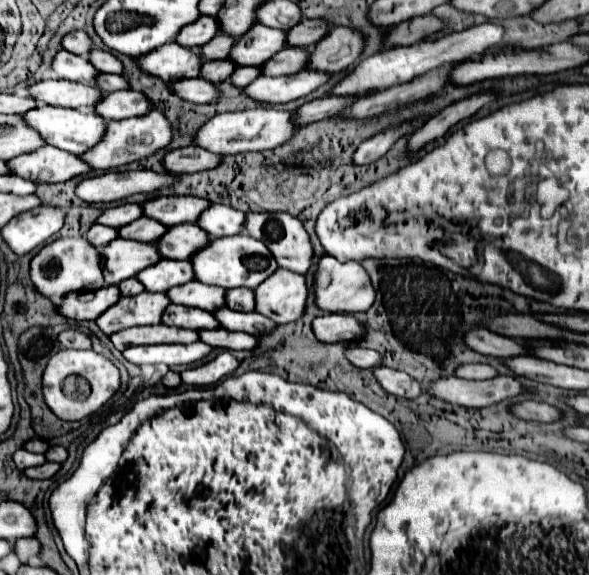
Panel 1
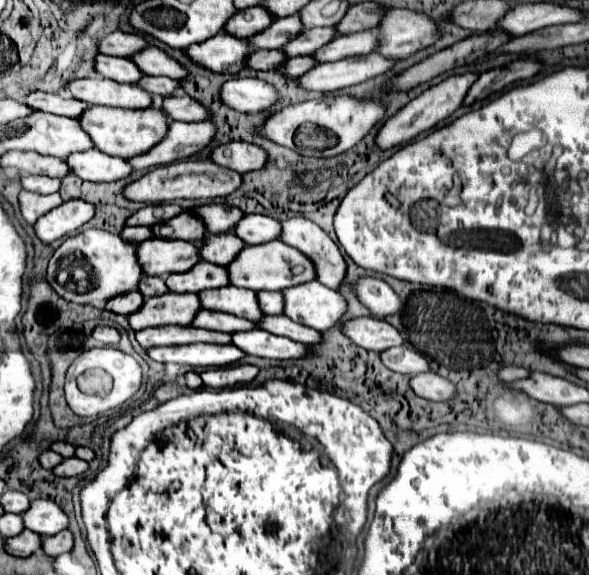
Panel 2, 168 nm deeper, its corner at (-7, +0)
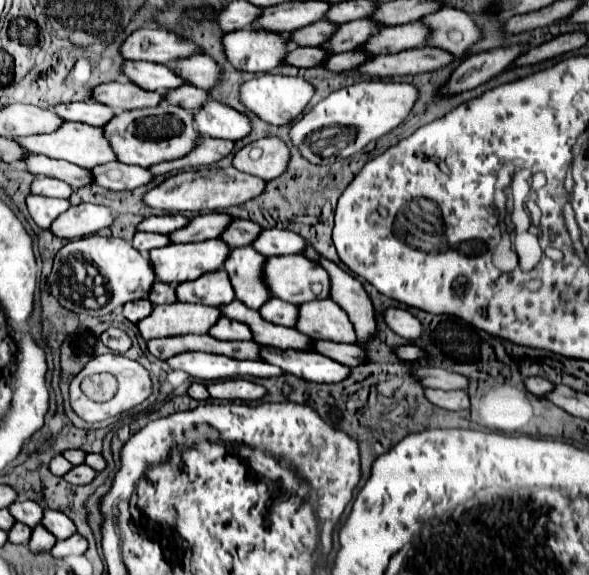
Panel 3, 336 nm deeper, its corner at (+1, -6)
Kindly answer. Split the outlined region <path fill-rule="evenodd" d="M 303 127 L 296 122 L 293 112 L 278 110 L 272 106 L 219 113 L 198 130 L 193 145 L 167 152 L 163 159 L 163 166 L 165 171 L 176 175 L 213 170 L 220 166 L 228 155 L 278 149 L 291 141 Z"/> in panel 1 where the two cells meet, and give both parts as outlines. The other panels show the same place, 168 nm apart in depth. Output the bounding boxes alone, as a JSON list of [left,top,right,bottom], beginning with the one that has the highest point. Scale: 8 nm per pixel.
[[193,106,303,156],[163,145,225,174]]

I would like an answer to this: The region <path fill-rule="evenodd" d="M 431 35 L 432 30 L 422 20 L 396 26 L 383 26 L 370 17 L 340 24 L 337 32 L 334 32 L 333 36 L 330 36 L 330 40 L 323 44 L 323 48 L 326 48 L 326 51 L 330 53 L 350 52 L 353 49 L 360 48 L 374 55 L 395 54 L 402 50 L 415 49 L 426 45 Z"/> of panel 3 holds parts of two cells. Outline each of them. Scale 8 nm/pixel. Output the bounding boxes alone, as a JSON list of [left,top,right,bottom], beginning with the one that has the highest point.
[[323,17,383,53],[360,22,432,55]]

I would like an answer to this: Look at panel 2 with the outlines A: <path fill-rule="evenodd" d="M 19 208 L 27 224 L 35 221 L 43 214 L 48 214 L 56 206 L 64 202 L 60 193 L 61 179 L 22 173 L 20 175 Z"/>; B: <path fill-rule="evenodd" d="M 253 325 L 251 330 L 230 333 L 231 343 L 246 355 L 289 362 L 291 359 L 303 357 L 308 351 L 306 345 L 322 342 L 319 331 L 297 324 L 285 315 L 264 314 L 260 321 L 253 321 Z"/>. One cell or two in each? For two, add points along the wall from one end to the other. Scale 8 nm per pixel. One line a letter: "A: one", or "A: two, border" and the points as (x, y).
A: two, border (22, 190), (27, 189), (41, 194), (59, 192)
B: two, border (254, 327), (260, 327), (277, 335), (284, 335), (305, 345)

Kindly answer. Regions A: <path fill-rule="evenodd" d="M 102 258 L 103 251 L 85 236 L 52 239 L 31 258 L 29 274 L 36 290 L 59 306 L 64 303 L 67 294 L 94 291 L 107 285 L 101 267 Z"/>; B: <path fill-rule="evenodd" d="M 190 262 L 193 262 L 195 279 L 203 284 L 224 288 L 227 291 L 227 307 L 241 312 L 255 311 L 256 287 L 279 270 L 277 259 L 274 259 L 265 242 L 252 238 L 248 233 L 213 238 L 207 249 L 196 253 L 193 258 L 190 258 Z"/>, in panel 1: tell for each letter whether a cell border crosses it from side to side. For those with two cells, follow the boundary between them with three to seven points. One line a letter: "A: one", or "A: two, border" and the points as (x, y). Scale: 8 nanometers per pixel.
A: one
B: two, border (254, 289), (238, 286), (227, 291)

